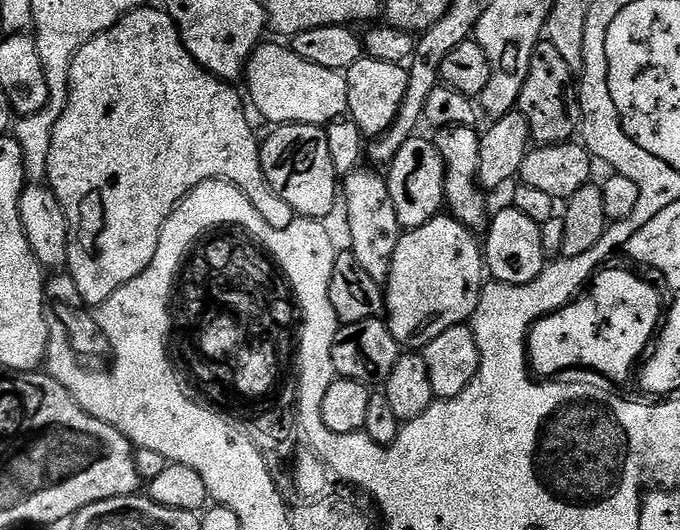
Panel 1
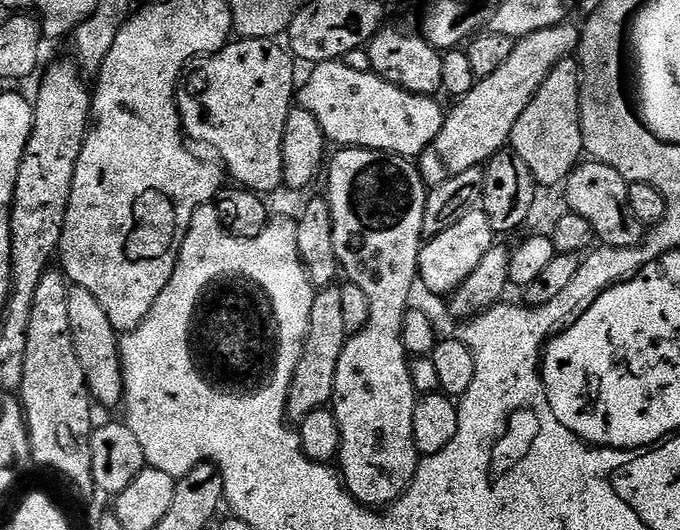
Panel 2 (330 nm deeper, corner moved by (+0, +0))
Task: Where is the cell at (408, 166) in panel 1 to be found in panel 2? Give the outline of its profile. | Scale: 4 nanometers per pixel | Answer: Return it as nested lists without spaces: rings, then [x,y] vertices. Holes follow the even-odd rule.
[[[565,22],[550,30],[538,30],[538,34],[530,34],[526,38],[516,41],[514,54],[510,54],[510,58],[496,73],[477,79],[474,90],[470,90],[470,94],[459,97],[453,103],[456,105],[450,108],[445,115],[444,125],[438,138],[434,138],[434,142],[429,148],[418,157],[420,177],[424,179],[429,189],[438,187],[442,182],[446,182],[466,170],[487,165],[494,153],[501,151],[511,141],[514,122],[518,122],[518,118],[522,118],[522,110],[526,110],[526,106],[530,106],[534,94],[538,94],[542,82],[546,82],[550,70],[554,70],[556,63],[569,59],[579,49],[581,35],[579,27],[576,29],[572,22]]]

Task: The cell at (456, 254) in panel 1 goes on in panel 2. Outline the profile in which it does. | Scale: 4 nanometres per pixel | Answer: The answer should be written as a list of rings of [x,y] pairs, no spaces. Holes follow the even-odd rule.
[[[477,210],[466,214],[450,230],[442,230],[442,234],[431,237],[420,249],[420,270],[418,273],[419,283],[424,283],[424,288],[428,292],[433,292],[436,296],[447,297],[478,270],[478,262],[486,258],[486,254],[494,246],[494,233],[486,214],[482,210]]]

